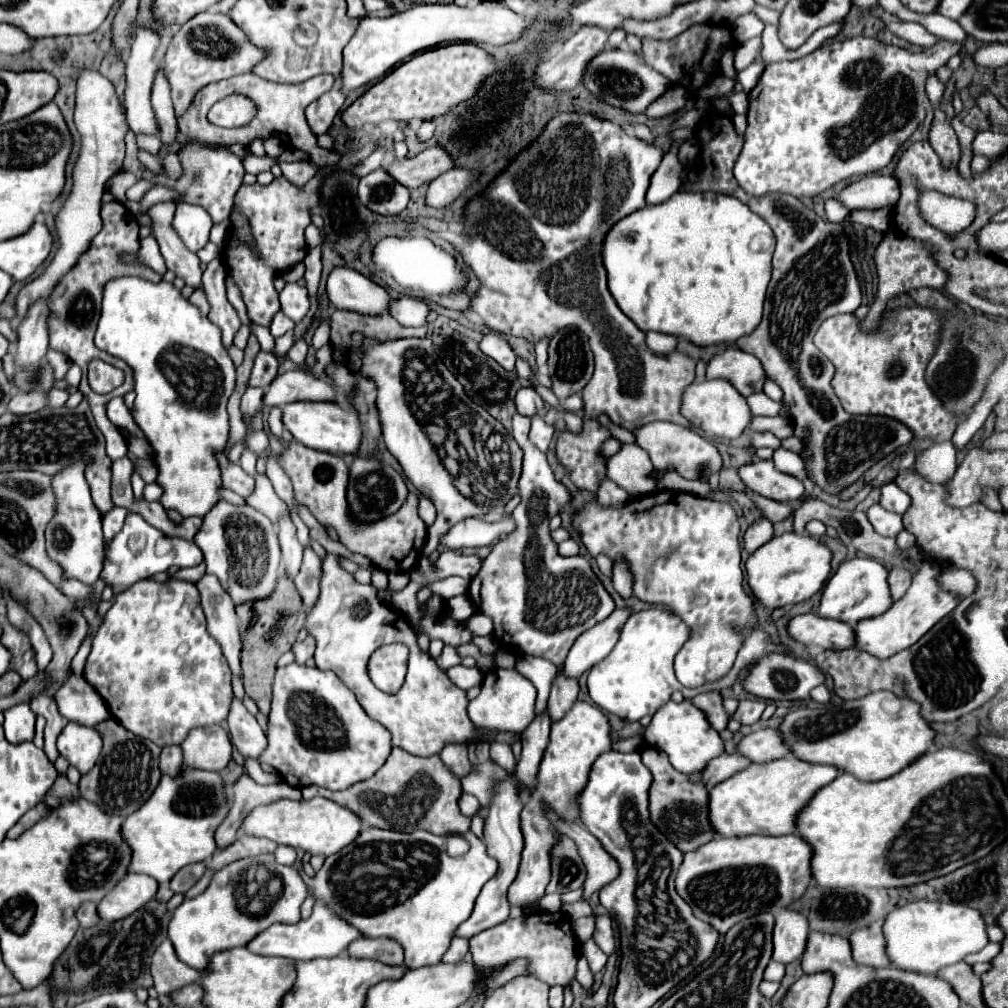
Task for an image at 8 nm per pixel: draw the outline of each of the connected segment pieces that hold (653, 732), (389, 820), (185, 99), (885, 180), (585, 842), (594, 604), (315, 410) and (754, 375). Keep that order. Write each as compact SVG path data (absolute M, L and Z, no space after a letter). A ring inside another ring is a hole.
M670 700L668 704L664 704L654 714L650 726L644 728L644 740L646 740L646 744L650 744L654 748L664 750L670 756L672 766L684 774L702 772L712 758L716 758L724 752L724 740L710 726L706 714L692 704L692 700L684 700L680 704Z
M394 748L392 754L388 756L386 764L368 780L364 782L358 782L346 790L340 790L340 792L332 792L332 790L326 790L326 788L320 788L320 786L306 786L302 788L302 798L310 800L314 796L326 796L338 804L346 804L352 812L358 812L358 816L362 816L362 820L366 820L366 826L378 826L378 828L384 828L384 830L398 830L398 832L412 832L412 826L414 828L420 828L420 830L426 830L426 832L432 832L432 834L438 834L438 836L450 836L450 834L466 834L470 830L470 822L472 818L464 816L458 808L458 798L462 796L462 784L460 784L460 778L440 760L438 754L434 756L428 756L428 758L422 758L422 756L414 756L402 748ZM412 792L418 792L418 800L426 800L428 796L424 796L426 792L436 792L436 796L432 798L430 806L426 806L426 812L422 812L422 818L418 818L416 822L412 822L412 806L414 800L416 800L416 794Z
M216 12L196 14L184 26L178 28L164 56L166 76L172 86L172 102L174 102L174 108L180 110L176 112L176 116L182 116L188 110L196 92L206 84L212 84L242 72L252 72L254 66L260 64L264 58L266 58L266 50L254 46L248 40L246 32L240 26L236 26L228 14L216 14Z
M866 174L840 190L834 200L838 200L850 212L892 206L898 202L898 182L892 176Z
M548 810L548 816L560 832L564 832L568 838L572 838L578 844L578 852L580 852L580 856L586 864L586 872L588 872L588 878L584 884L584 900L588 900L592 896L592 892L604 888L614 878L618 878L618 874L620 874L618 862L602 848L602 844L596 836L592 836L586 828L574 824L574 822L566 822L566 820L558 818L550 810Z
M514 414L512 436L523 452L518 482L520 504L512 512L516 530L494 544L492 552L482 562L476 580L470 582L468 596L480 612L492 618L494 638L498 638L498 644L514 646L516 652L520 650L530 656L540 656L562 666L566 652L572 648L576 638L610 616L614 602L586 558L562 558L556 554L556 544L548 530L548 516L558 514L558 510L570 502L570 496L564 484L556 482L546 455L528 442L528 432L530 418ZM530 560L534 560L540 574L528 566Z
M292 402L282 406L282 422L300 444L338 456L356 454L362 440L360 418L352 402Z
M728 348L726 352L716 354L708 362L706 378L730 380L742 396L762 392L762 386L766 382L760 360L748 352L742 352L740 348Z

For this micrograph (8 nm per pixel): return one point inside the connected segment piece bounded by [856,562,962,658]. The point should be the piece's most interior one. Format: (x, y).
(926, 603)

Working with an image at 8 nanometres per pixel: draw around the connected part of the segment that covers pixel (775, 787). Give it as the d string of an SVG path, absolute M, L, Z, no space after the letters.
M794 756L774 762L750 764L726 782L710 790L710 820L720 836L782 836L796 830L796 818L814 798L814 792L840 776L840 768L826 764L810 764Z

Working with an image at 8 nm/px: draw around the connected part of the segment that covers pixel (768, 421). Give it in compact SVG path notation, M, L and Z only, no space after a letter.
M754 416L752 418L752 428L756 432L772 432L780 440L790 438L794 434L794 426L792 424L788 426L788 418L782 418L782 416L776 416L776 418L760 418L760 416Z

